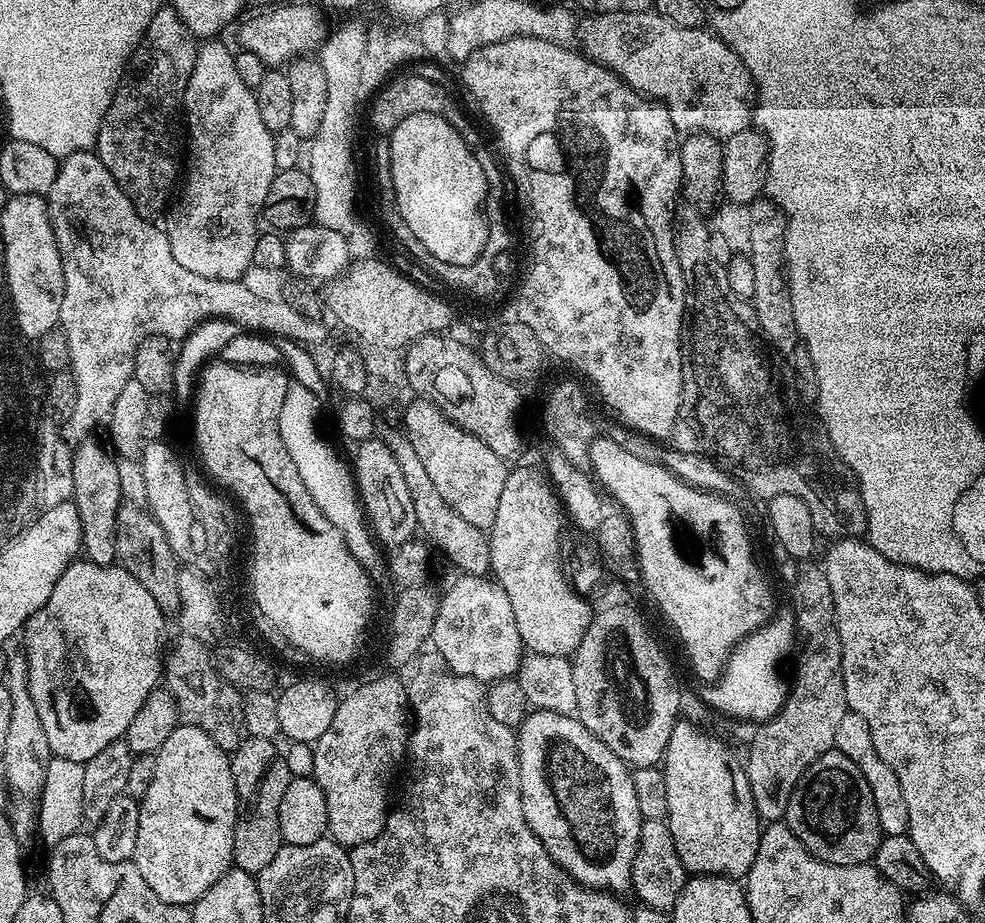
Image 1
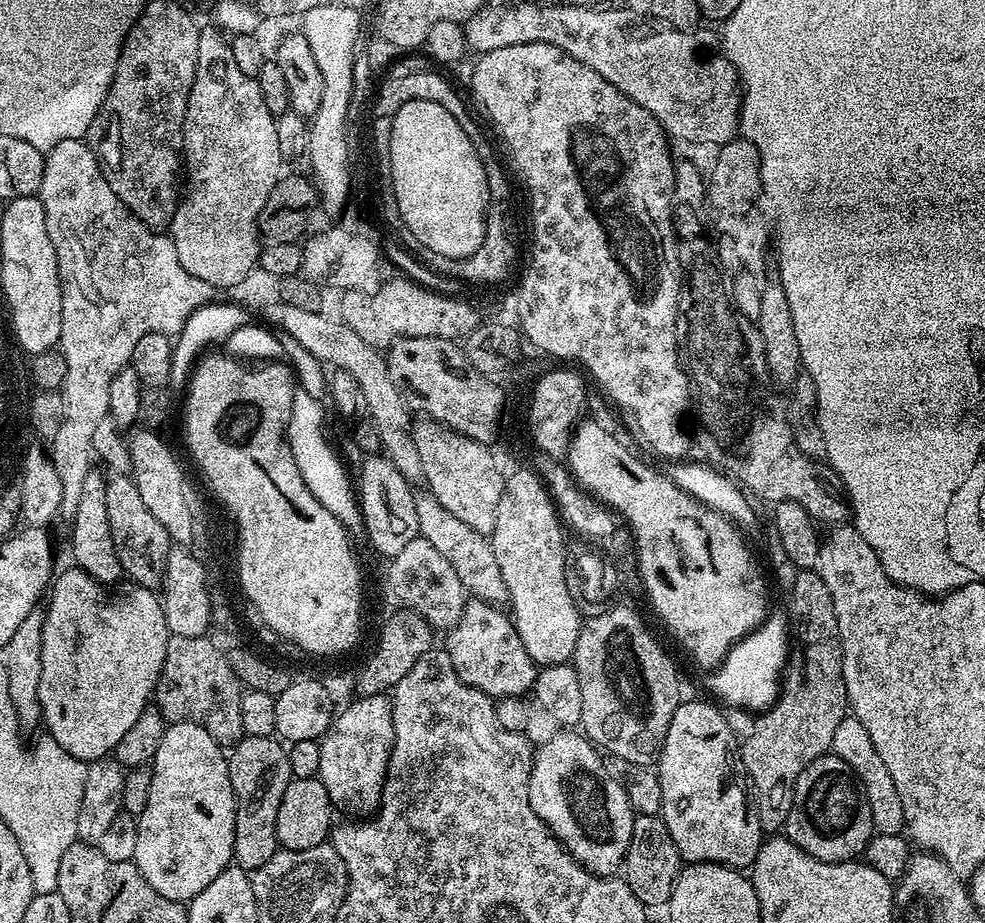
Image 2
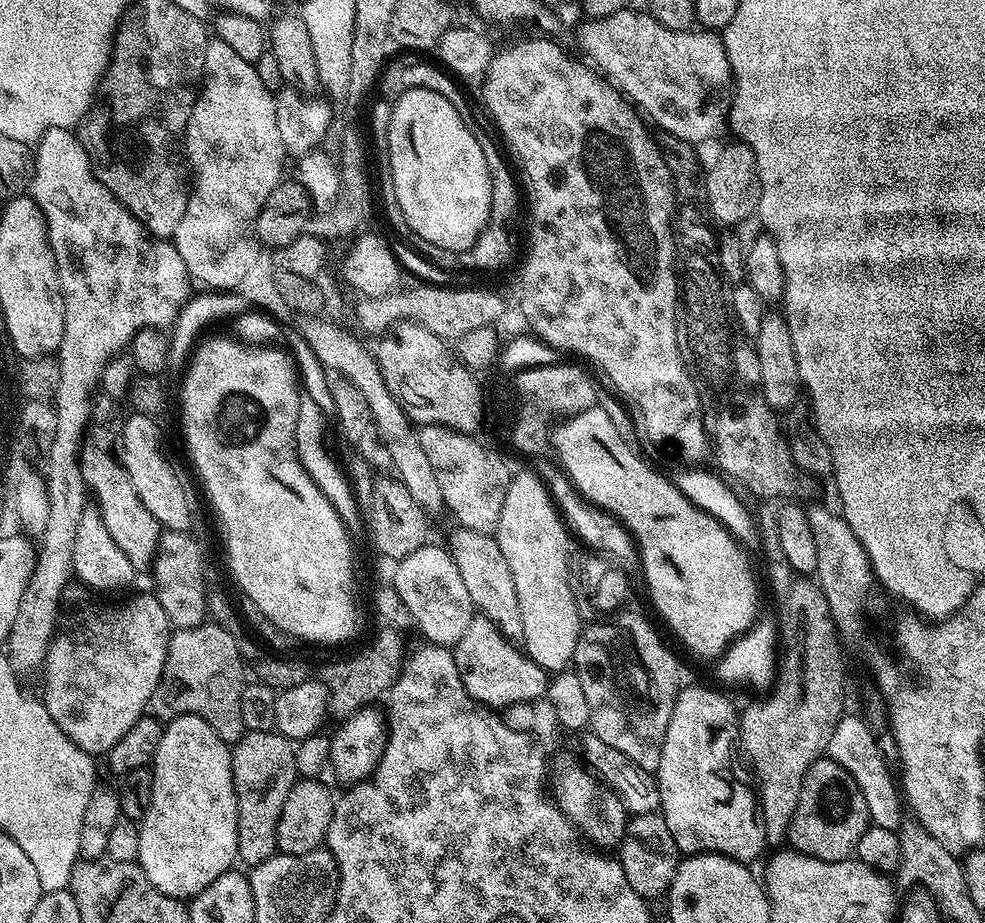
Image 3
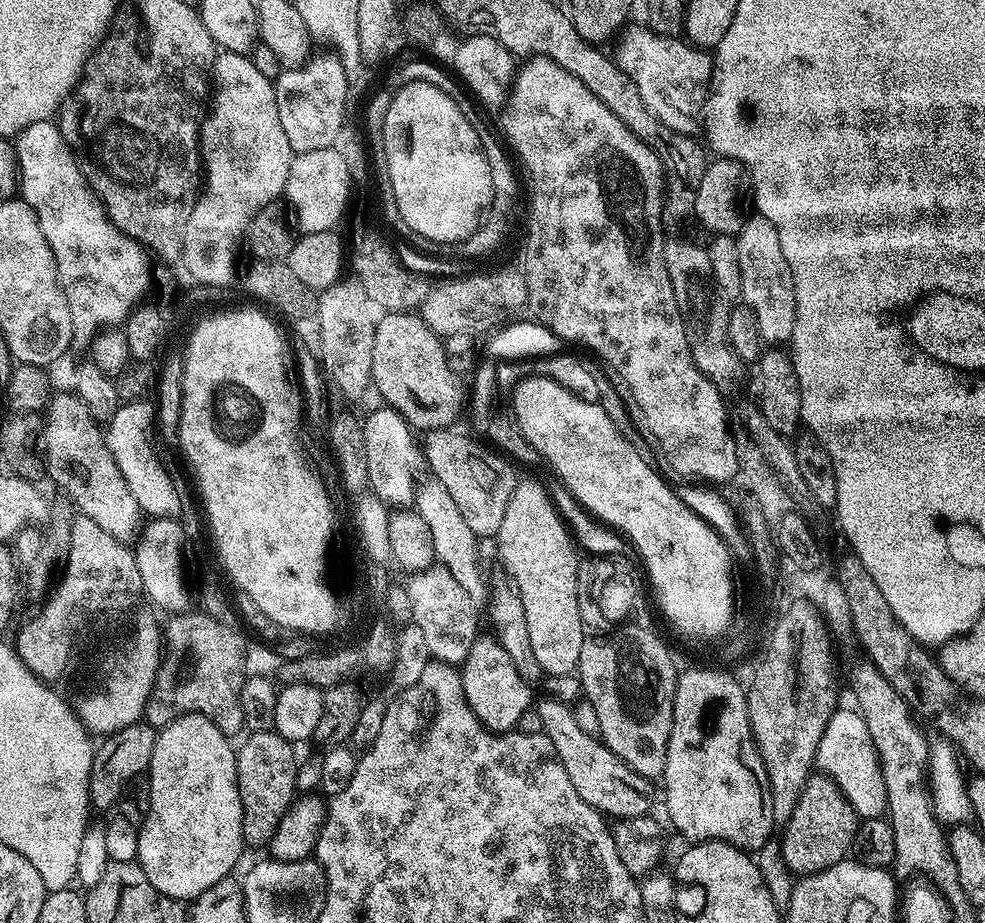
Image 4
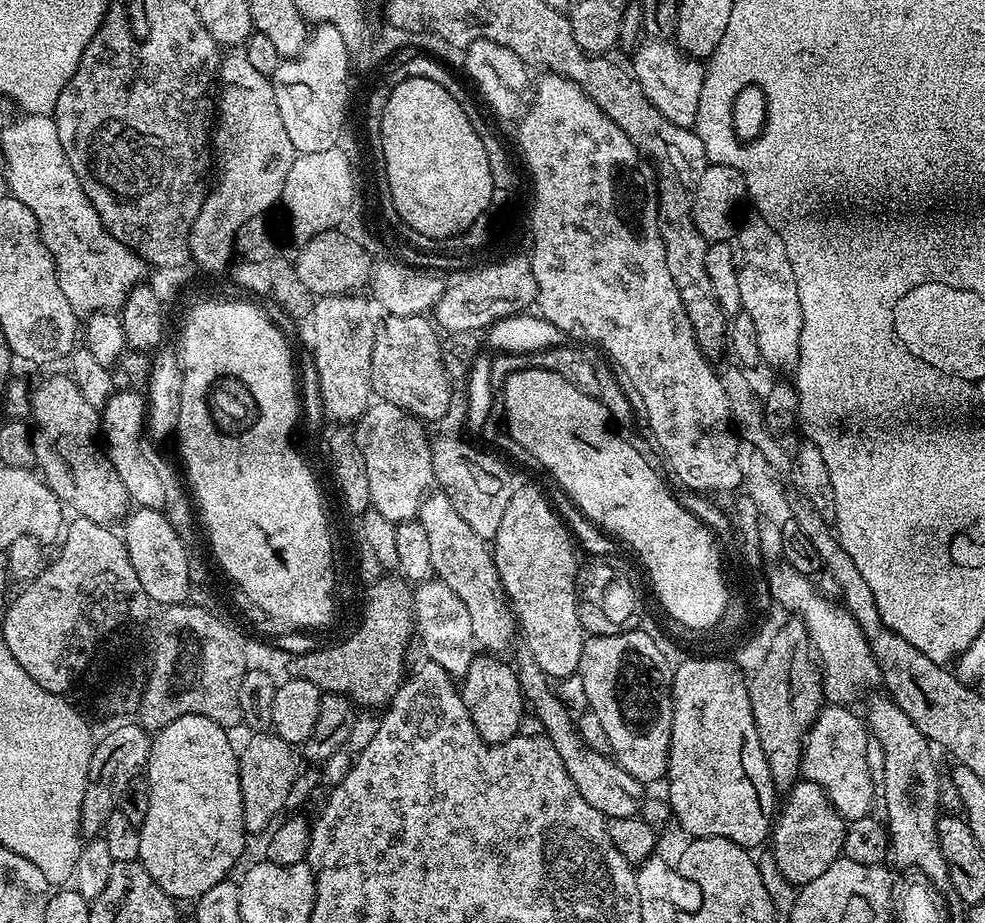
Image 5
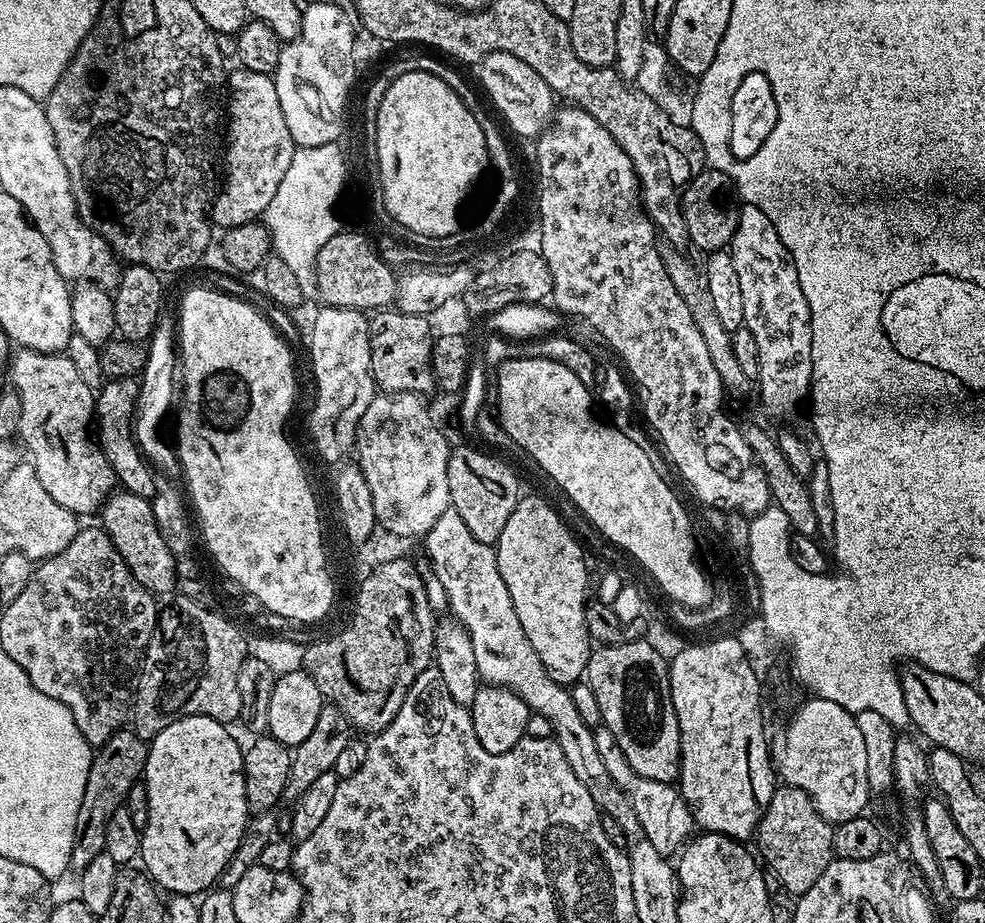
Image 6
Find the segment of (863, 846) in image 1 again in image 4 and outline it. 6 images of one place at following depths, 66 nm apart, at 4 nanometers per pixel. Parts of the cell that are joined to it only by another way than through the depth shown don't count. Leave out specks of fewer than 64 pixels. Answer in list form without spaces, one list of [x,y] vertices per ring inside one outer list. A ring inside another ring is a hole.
[[[823,774],[809,776],[806,786],[798,798],[798,806],[794,806],[794,814],[782,828],[784,836],[782,836],[780,844],[785,865],[792,874],[811,874],[840,863],[852,852],[852,839],[856,837],[857,827],[857,814],[842,794],[840,787]]]

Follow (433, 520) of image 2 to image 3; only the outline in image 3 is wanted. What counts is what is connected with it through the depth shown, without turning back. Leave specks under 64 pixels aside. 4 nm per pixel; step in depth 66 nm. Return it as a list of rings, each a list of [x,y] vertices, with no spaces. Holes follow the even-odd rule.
[[[468,528],[454,529],[448,549],[458,566],[462,582],[469,591],[473,607],[485,618],[495,622],[505,639],[521,643],[524,639],[522,614],[518,607],[514,578],[506,558],[502,558],[501,547],[491,533],[470,531]]]

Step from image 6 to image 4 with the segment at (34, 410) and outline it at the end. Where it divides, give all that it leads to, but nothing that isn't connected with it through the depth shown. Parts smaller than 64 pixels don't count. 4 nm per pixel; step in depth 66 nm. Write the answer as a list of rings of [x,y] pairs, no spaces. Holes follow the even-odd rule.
[[[71,391],[53,395],[43,421],[42,460],[46,472],[52,475],[56,484],[68,491],[81,515],[91,518],[96,525],[118,541],[131,543],[141,531],[144,515],[114,462],[114,454],[104,441],[101,425],[92,420],[86,406]],[[44,448],[44,454],[43,454]],[[48,463],[48,466],[47,466]]]

